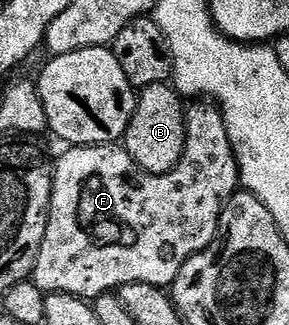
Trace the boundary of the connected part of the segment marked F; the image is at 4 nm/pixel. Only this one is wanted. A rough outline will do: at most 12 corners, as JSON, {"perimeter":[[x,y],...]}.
{"perimeter":[[185,108],[150,175],[121,146],[53,164],[32,282],[166,289],[239,190],[222,111]]}

